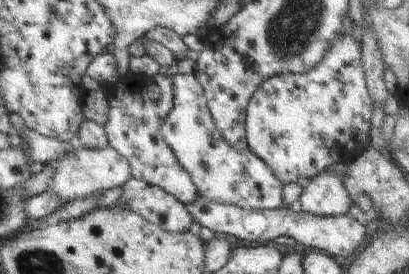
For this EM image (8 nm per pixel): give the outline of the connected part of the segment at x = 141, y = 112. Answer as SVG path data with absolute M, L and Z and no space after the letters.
M130 72L119 77L107 93L109 110L103 128L108 145L127 160L133 177L158 186L184 205L190 205L198 198L198 190L160 133L160 126L174 105L172 79L172 72L150 77Z

